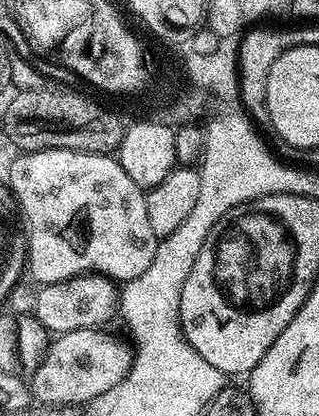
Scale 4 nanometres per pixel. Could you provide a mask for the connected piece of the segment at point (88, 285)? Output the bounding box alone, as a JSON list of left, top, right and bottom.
[32,273,119,335]

